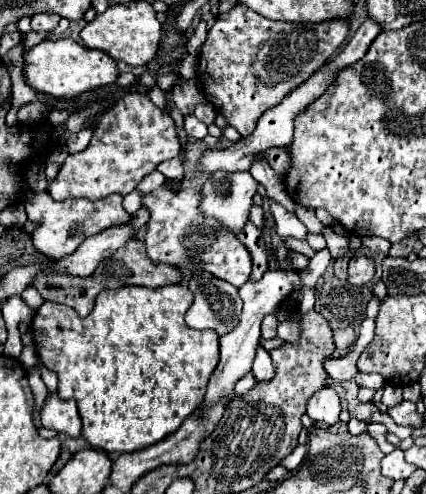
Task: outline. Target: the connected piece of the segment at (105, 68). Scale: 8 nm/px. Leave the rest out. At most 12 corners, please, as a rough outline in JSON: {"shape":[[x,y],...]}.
{"shape":[[45,38],[25,52],[25,80],[71,98],[113,84],[105,52],[71,38]]}

